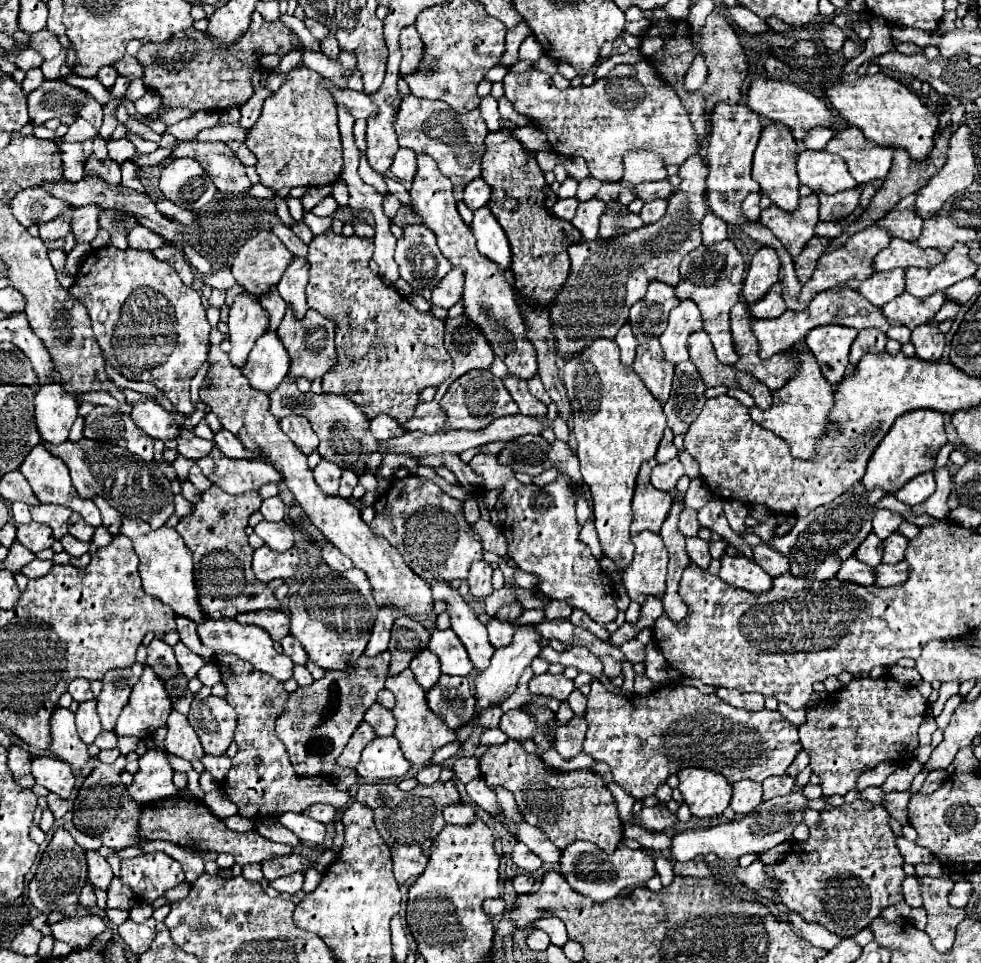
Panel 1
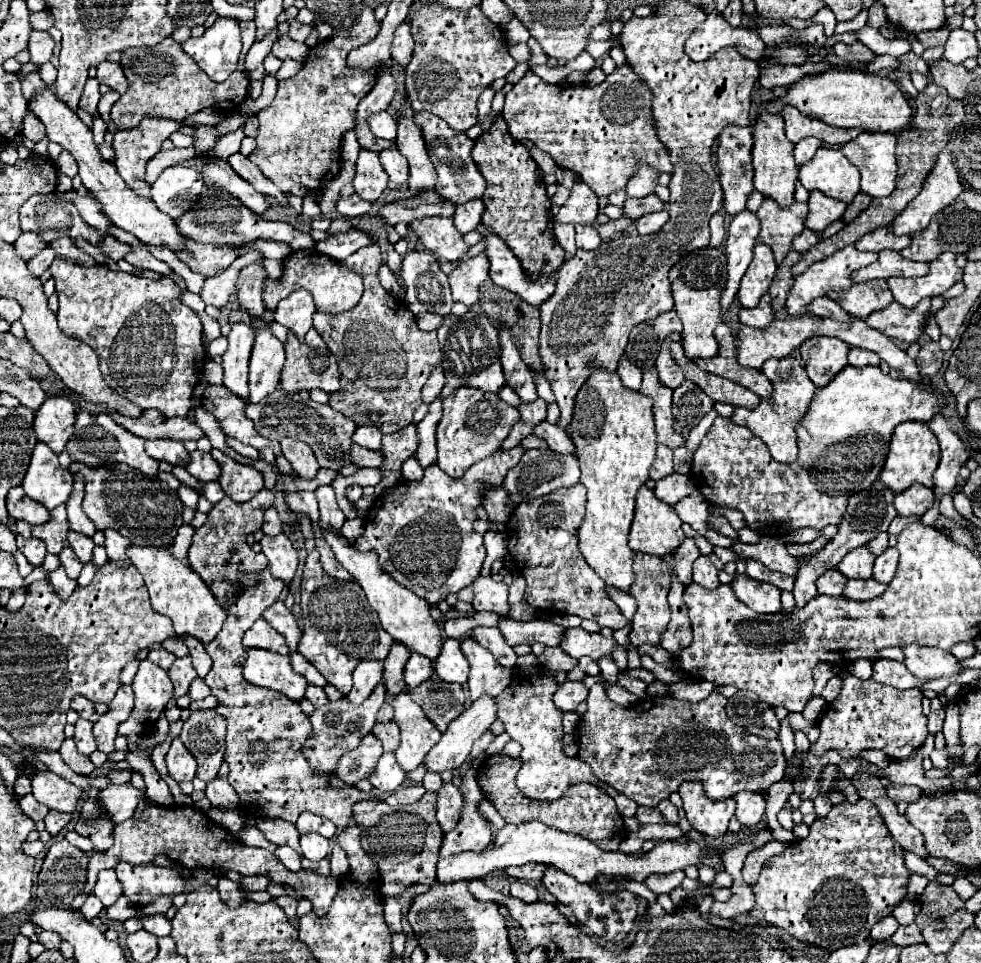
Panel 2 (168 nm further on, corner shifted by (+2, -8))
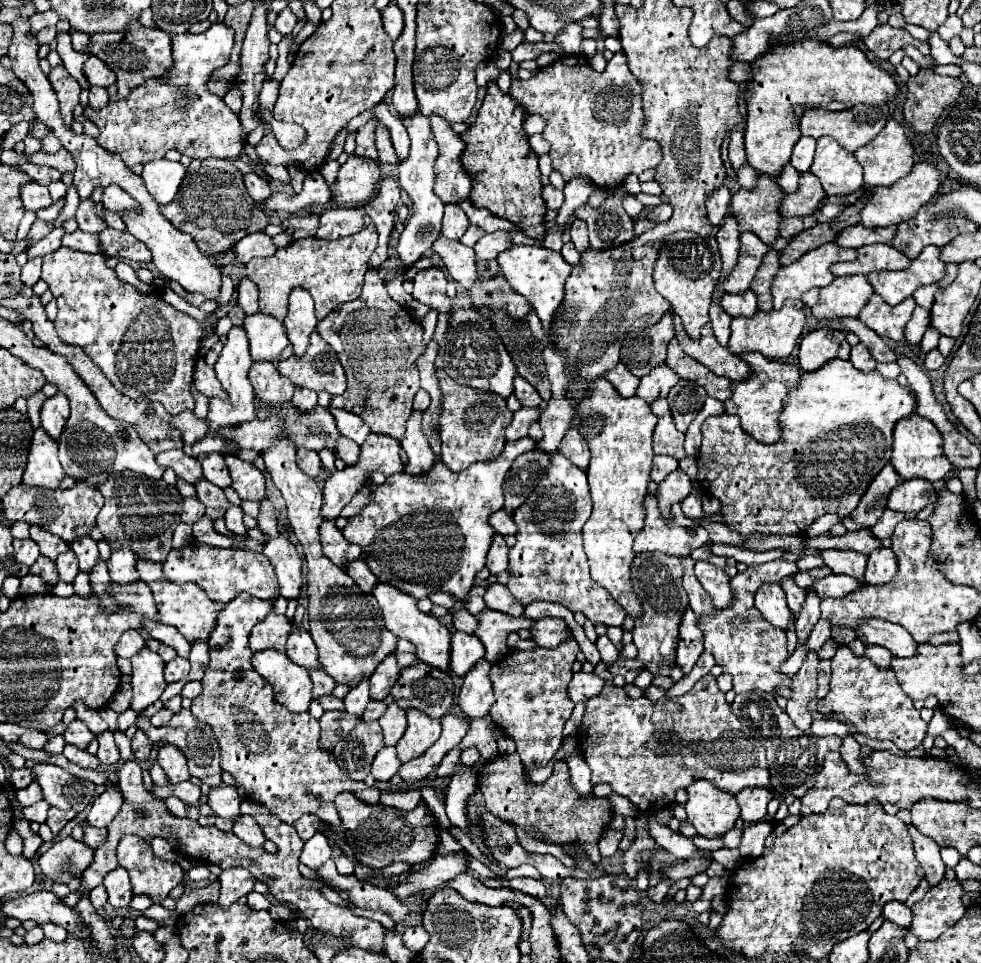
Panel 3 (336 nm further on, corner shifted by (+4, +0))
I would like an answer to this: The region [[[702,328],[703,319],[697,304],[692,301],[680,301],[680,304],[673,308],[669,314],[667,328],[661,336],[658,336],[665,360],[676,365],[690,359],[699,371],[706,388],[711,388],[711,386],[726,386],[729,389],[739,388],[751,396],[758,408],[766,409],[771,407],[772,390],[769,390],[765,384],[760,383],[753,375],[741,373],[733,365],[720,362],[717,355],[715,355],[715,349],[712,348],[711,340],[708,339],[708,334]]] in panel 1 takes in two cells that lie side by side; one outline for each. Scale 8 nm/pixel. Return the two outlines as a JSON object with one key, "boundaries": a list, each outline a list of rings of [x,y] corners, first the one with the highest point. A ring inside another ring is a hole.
{"boundaries":[[[[680,301],[668,317],[667,328],[658,336],[665,360],[671,364],[686,362],[689,335],[703,328],[703,319],[697,304],[692,301]]],[[[698,330],[691,333],[687,341],[687,349],[690,360],[695,364],[706,388],[711,386],[739,388],[751,396],[758,408],[771,407],[772,390],[760,383],[753,375],[741,373],[733,365],[720,362],[705,331]]]]}

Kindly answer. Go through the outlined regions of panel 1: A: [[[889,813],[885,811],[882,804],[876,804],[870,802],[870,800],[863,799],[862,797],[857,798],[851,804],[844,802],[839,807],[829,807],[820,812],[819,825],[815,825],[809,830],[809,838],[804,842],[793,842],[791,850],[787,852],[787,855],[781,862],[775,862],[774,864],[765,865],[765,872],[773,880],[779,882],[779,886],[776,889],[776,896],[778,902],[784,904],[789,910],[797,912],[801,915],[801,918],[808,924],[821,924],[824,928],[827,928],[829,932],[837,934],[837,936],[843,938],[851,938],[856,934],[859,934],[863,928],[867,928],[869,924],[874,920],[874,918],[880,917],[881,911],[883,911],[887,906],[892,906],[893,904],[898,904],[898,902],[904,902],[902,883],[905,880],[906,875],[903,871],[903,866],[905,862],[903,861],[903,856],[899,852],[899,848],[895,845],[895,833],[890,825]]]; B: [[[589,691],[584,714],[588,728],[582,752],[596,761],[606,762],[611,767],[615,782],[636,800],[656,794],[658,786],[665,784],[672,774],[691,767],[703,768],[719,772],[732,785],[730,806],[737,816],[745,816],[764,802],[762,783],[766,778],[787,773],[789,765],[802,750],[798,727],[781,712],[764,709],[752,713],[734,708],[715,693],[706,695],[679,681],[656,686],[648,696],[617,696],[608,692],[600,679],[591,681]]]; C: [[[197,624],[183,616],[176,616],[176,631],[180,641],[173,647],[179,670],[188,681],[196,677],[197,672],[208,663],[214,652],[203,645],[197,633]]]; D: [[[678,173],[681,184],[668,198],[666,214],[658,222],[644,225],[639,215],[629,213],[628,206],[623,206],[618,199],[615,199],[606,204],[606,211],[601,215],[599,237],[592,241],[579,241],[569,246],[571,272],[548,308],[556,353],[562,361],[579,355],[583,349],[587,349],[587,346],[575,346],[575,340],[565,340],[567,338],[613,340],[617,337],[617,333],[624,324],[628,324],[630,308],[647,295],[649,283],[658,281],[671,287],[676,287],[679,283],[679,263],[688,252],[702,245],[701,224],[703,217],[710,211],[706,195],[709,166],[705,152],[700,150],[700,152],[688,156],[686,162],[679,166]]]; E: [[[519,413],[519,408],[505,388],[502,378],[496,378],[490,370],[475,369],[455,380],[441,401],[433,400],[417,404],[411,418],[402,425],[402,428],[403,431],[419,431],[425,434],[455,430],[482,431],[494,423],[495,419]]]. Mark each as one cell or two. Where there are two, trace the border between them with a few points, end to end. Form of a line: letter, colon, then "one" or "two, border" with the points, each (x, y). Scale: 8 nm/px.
A: one
B: two, border (761, 783), (746, 778), (737, 780), (732, 785)
C: two, border (179, 641), (182, 641), (205, 662)
D: two, border (643, 225), (609, 238), (599, 237)
E: two, border (439, 402), (438, 405), (446, 416), (441, 428), (442, 430)

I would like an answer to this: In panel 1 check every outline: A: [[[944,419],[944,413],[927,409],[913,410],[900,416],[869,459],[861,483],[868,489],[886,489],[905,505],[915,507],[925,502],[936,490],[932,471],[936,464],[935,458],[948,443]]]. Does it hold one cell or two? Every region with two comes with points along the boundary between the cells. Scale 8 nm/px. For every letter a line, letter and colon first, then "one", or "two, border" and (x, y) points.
A: two, border (932, 471), (918, 473), (891, 493)

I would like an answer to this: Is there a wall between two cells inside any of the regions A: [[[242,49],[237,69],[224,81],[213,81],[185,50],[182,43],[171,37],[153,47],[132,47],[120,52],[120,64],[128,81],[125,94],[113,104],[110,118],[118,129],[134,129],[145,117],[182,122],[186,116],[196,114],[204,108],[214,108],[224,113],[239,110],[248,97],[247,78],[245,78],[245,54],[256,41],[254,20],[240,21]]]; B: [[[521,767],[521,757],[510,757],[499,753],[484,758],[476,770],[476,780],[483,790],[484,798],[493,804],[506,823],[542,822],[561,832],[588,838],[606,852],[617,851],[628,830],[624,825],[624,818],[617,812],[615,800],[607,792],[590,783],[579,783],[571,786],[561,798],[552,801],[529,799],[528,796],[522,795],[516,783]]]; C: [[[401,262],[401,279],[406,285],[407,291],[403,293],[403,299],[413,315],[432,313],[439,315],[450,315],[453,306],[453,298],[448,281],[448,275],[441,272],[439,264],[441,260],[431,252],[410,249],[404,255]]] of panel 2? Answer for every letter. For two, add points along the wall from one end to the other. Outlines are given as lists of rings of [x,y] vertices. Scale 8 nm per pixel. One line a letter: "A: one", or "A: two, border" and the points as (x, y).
A: one
B: one
C: one

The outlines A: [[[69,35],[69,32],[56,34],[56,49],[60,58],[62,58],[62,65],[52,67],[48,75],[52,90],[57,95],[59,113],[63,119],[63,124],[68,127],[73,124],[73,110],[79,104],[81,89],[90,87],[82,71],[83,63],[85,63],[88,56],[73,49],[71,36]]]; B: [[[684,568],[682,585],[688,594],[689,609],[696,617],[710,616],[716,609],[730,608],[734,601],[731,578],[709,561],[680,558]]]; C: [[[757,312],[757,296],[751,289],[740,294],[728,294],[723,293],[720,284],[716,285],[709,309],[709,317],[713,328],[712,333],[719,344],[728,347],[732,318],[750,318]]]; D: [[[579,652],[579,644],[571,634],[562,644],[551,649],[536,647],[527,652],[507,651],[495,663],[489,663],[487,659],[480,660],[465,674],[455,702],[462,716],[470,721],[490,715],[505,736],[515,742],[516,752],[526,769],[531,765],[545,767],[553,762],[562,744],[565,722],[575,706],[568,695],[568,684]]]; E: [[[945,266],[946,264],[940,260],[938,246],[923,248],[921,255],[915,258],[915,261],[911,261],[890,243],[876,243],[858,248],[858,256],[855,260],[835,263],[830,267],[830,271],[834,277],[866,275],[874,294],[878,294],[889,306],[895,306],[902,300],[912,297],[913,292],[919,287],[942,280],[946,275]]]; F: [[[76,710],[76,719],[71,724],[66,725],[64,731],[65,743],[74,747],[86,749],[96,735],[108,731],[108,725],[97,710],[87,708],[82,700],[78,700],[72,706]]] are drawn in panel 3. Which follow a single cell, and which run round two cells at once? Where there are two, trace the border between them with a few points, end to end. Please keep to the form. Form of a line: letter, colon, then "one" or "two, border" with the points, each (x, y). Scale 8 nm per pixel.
A: two, border (62, 64), (71, 76), (82, 88)
B: two, border (694, 562), (694, 576), (711, 598), (716, 608)
C: two, border (724, 293), (718, 303), (732, 317)
D: two, border (492, 663), (490, 665), (489, 679), (494, 700), (489, 709), (490, 714)
E: two, border (911, 261), (904, 269), (876, 270), (865, 274)
F: two, border (76, 719), (80, 719), (95, 735)

